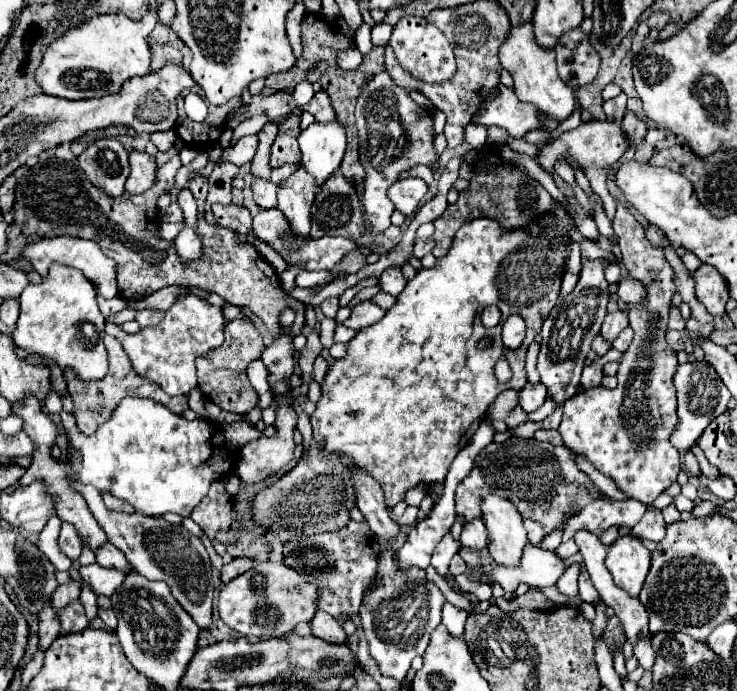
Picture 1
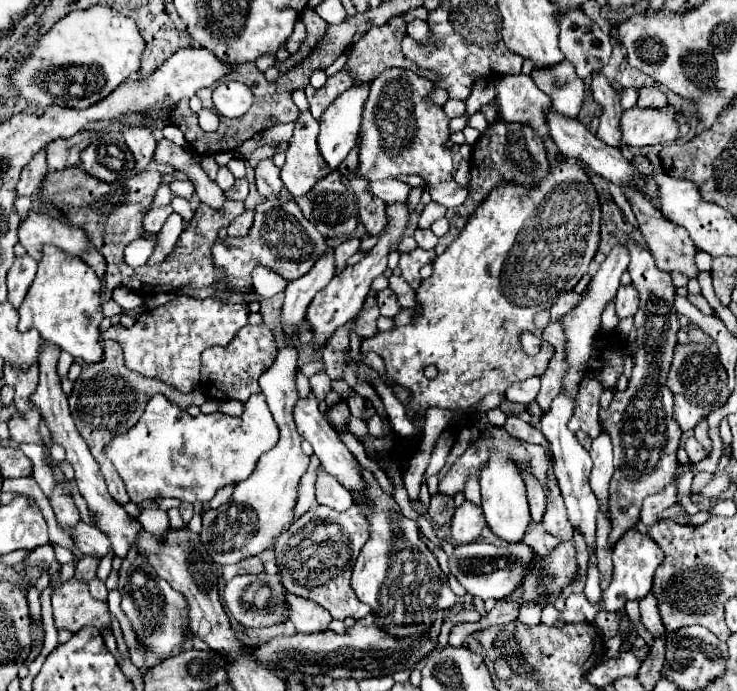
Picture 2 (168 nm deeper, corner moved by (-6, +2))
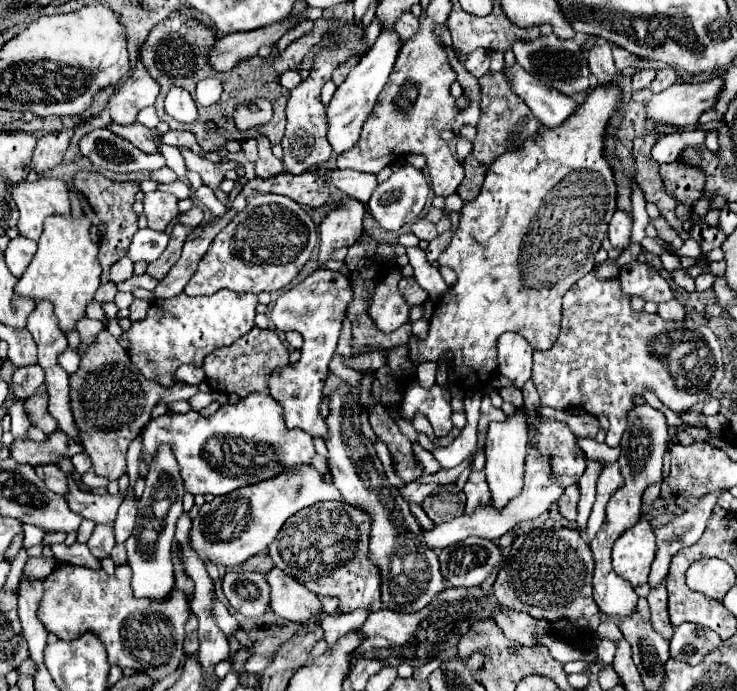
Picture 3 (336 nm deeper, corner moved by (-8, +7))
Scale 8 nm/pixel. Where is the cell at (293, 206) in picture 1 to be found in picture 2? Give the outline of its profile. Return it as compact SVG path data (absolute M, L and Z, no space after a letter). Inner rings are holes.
M301 113L295 121L295 131L285 153L287 161L281 169L281 181L291 197L305 197L317 181L331 173L317 149L317 133L319 123L311 113Z

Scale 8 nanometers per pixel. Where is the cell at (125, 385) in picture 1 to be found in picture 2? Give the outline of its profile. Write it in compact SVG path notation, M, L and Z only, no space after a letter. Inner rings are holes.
M103 341L103 349L105 349L105 359L99 363L89 363L83 365L83 371L79 375L79 379L75 381L73 393L69 397L69 409L71 415L75 419L75 425L81 433L81 437L87 441L93 457L97 459L97 463L101 465L101 473L105 477L105 483L109 487L109 493L115 501L119 501L121 505L129 503L129 495L125 491L125 485L121 481L121 477L113 471L113 467L109 465L109 459L103 455L103 447L117 435L117 433L125 433L133 423L139 421L141 413L145 411L145 405L149 401L149 397L153 397L155 393L163 393L165 397L169 397L169 401L173 401L175 405L179 405L181 409L187 409L189 405L203 405L207 401L205 393L201 389L195 389L193 393L177 393L177 389L157 381L157 379L149 379L149 377L141 377L139 373L133 373L131 369L125 367L123 363L123 353L121 353L121 345L117 341Z

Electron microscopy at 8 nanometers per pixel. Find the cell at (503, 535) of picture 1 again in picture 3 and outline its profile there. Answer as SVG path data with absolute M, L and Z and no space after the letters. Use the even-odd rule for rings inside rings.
M515 408L515 414L507 416L503 422L491 422L485 442L487 454L487 482L491 488L491 502L497 508L503 508L509 500L513 500L523 490L523 468L525 468L525 452L529 440L529 422L523 408Z

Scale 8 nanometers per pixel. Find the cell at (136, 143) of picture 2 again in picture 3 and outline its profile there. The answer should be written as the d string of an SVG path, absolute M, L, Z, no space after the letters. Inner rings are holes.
M137 56L137 66L131 76L111 94L109 112L117 124L133 124L137 112L145 106L153 106L159 94L159 84L149 76L141 58Z

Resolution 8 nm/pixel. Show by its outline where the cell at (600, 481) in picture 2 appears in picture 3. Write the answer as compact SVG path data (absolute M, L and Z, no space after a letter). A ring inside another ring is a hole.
M593 272L583 276L563 296L563 320L555 344L549 350L533 352L533 382L539 390L541 404L555 410L583 408L593 416L605 416L611 424L605 440L609 446L619 446L619 440L627 430L627 414L635 408L635 396L641 396L645 390L653 390L667 408L681 414L697 402L709 400L721 378L721 346L717 336L707 326L701 326L691 318L681 322L665 322L659 314L649 314L645 310L635 312L631 308L631 296L621 290L617 276L599 280Z

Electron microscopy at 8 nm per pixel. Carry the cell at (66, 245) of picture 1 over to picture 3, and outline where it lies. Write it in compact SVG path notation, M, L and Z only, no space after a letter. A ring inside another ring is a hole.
M37 178L35 182L21 180L13 184L11 196L21 212L17 228L21 236L39 240L43 232L43 220L51 214L69 214L67 184L59 178Z

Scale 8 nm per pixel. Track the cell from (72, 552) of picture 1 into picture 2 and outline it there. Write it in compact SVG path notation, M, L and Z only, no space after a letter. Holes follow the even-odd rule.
M57 487L53 489L53 495L51 495L51 507L57 515L57 523L61 529L71 529L81 521L73 499L65 497L65 493L61 493L61 489L57 489Z

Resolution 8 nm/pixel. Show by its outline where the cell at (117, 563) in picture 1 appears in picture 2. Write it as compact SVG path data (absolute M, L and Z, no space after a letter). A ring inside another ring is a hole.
M85 523L77 525L77 537L73 537L73 539L81 553L93 555L97 559L103 559L111 549L109 537L105 537L105 533L101 533L97 527L89 527Z

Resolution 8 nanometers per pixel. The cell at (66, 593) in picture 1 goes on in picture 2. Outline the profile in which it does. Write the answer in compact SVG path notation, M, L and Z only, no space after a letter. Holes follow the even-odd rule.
M83 555L75 567L75 579L81 583L89 583L91 579L95 579L97 565L99 565L99 561L93 561L93 557Z

